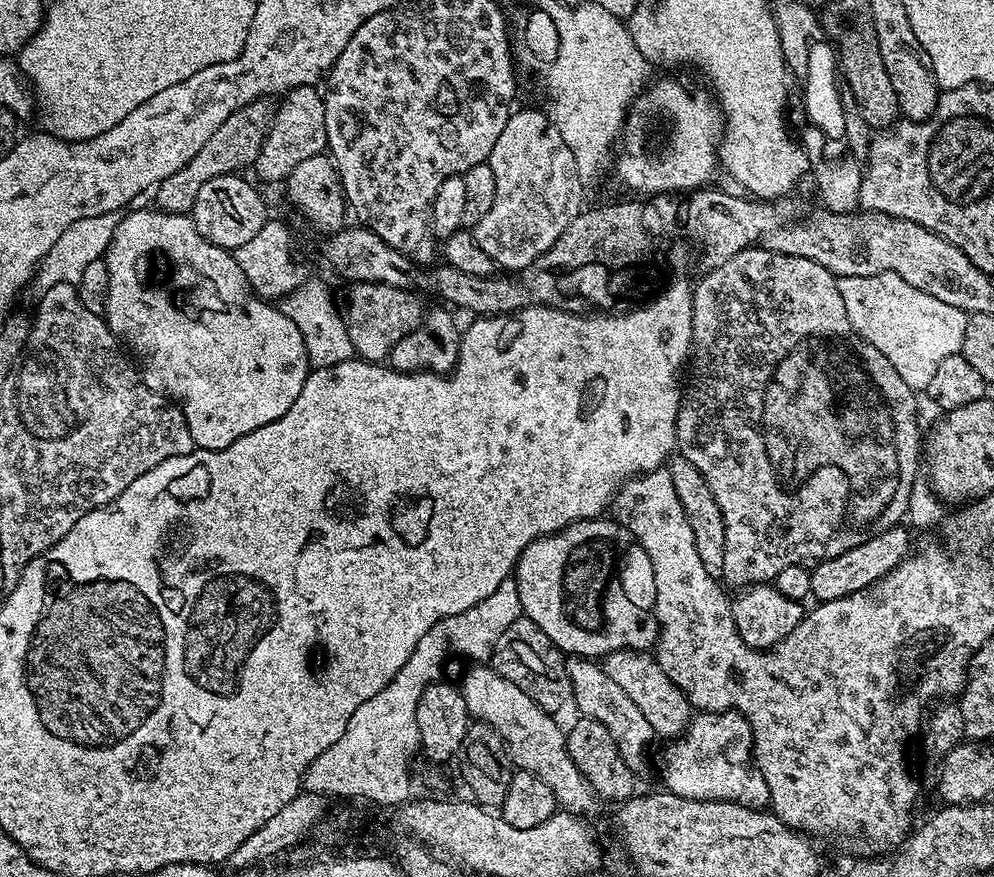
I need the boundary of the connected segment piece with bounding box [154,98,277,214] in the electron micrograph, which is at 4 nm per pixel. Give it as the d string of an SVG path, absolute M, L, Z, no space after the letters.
M261 98L230 114L230 118L226 118L226 122L222 122L222 126L218 126L218 130L210 134L210 138L206 138L206 146L202 146L202 150L198 150L198 154L194 154L194 158L190 158L190 162L182 166L182 170L170 174L170 178L158 185L154 192L155 207L161 212L191 213L194 198L198 198L198 190L202 190L202 186L210 182L210 178L231 173L239 169L236 168L239 164L255 165L263 149L263 142L271 130L276 109L277 105L271 99Z

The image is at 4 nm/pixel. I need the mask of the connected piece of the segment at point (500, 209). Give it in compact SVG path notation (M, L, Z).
M513 111L506 122L506 130L498 134L498 142L494 142L494 150L490 150L486 161L490 170L494 170L494 206L490 206L481 220L475 221L471 234L478 247L501 269L519 270L533 264L539 256L546 254L546 250L550 250L550 246L554 246L554 242L558 242L562 230L566 230L566 226L570 226L585 207L585 181L578 170L578 162L570 146L566 146L555 119L544 112Z

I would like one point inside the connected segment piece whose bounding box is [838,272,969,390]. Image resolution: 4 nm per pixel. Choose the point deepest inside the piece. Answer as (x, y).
(916, 331)

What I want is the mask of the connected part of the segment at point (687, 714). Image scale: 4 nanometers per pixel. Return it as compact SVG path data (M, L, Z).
M621 650L613 652L603 661L602 667L606 675L614 678L650 722L657 737L679 737L687 733L694 719L694 705L688 699L688 693L669 675L668 671L656 661L655 655L644 650Z

